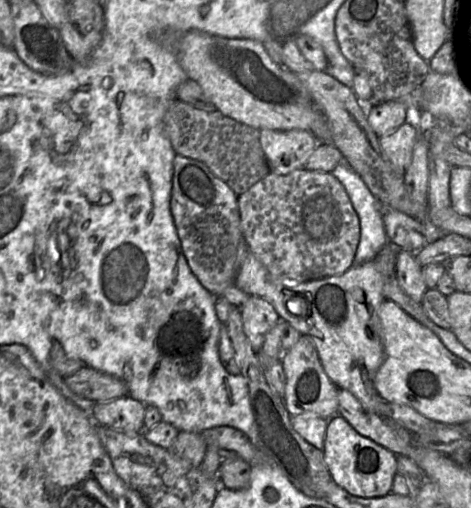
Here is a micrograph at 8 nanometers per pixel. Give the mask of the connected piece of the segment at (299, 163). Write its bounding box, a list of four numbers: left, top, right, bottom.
[260,130,318,175]

